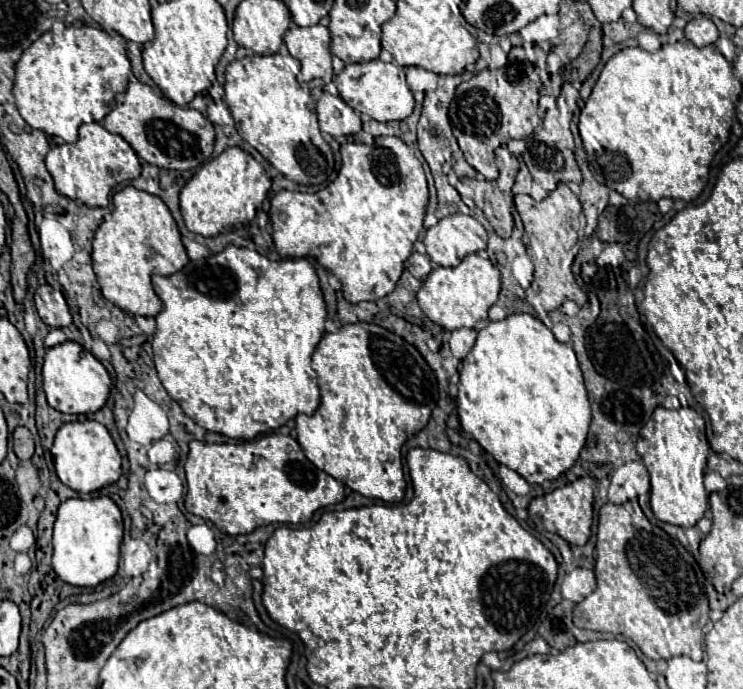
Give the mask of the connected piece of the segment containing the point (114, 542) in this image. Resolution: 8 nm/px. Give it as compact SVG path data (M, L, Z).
M108 496L68 498L60 504L54 524L52 566L58 578L72 586L98 586L118 570L124 520L118 504Z

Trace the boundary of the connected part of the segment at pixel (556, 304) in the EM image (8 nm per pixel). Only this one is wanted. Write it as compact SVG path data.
M558 184L558 188L550 192L548 198L544 198L542 202L532 200L528 194L518 194L514 202L529 238L527 248L534 264L534 280L526 290L526 301L533 307L536 316L540 319L548 316L562 306L564 300L574 300L578 306L584 306L588 302L588 296L576 284L570 268L578 252L576 244L582 214L582 204L578 196L566 184Z

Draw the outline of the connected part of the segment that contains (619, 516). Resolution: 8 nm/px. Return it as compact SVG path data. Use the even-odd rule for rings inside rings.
M632 502L626 504L604 504L598 518L598 542L596 542L596 590L586 596L574 608L574 624L578 628L612 632L630 638L648 658L670 660L674 656L690 656L692 660L704 660L702 640L704 626L708 624L708 598L704 590L704 576L692 554L676 544L662 528L650 524L644 512Z

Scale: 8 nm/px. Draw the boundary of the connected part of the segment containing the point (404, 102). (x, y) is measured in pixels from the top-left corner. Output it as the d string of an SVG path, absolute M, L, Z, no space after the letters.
M370 60L360 64L348 64L336 78L336 88L356 112L368 114L378 122L406 120L414 110L414 96L406 86L406 74L396 64L384 64L382 60Z

